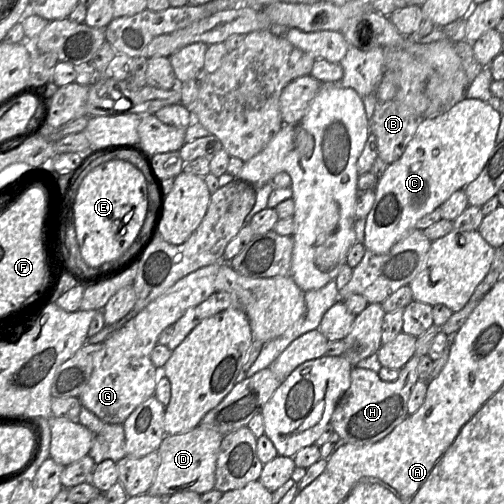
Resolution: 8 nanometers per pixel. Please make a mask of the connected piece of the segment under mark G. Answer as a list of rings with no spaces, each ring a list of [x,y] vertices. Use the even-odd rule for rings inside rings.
[[[216,262],[181,278],[103,342],[103,348],[94,354],[94,368],[91,377],[78,397],[85,409],[105,423],[122,425],[139,405],[154,396],[161,371],[151,361],[151,353],[158,344],[160,333],[166,327],[174,325],[189,308],[197,306],[216,292],[215,279],[220,266],[221,262]]]

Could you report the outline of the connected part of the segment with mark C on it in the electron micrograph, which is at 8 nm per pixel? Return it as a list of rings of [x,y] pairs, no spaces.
[[[464,98],[448,110],[424,119],[402,156],[389,164],[378,179],[374,204],[365,218],[363,245],[375,254],[387,253],[400,239],[415,228],[418,220],[440,207],[455,191],[475,180],[486,165],[497,142],[501,113],[490,103]]]

